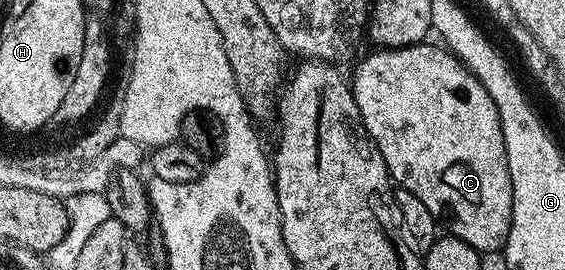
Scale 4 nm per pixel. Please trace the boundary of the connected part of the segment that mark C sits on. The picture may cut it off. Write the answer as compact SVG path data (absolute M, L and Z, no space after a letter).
M430 43L409 44L403 48L370 50L374 52L368 53L359 62L358 69L354 72L354 80L352 76L352 87L354 89L354 101L360 110L362 127L366 135L369 136L371 144L380 150L391 181L397 187L416 194L416 198L420 198L420 202L424 202L424 206L428 206L428 214L432 214L441 227L443 224L446 227L443 229L449 235L468 242L468 246L472 246L480 254L494 252L497 248L499 251L506 243L506 235L510 229L510 215L512 214L512 178L508 174L508 158L504 150L504 134L500 126L500 114L496 110L488 90L484 90L484 86L466 69L466 65L445 47L439 46L437 43L434 43L435 45Z

